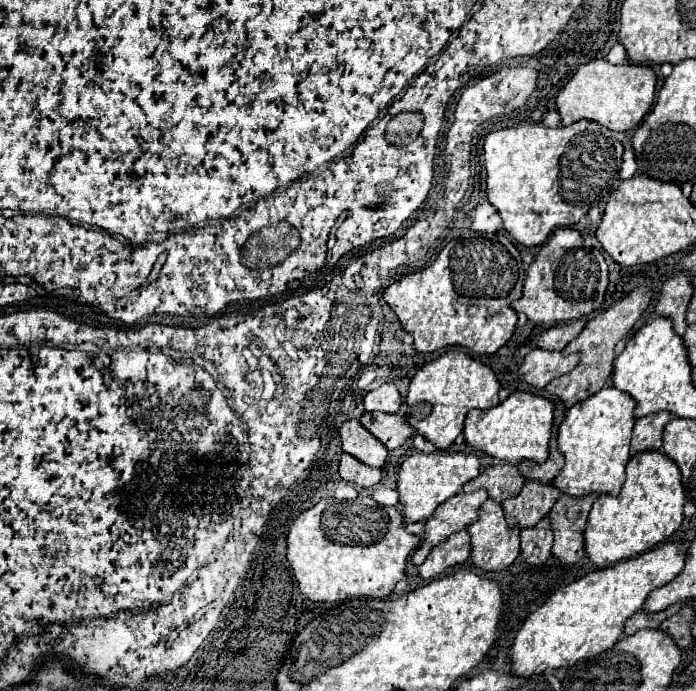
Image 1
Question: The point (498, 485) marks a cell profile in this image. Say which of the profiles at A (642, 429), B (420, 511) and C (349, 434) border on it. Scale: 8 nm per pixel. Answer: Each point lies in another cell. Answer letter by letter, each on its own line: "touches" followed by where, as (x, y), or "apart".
A: apart
B: touches (469, 481)
C: apart

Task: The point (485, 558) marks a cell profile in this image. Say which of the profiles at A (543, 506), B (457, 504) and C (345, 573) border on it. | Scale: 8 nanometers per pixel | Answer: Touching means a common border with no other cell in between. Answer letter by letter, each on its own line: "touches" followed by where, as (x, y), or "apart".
A: touches (506, 521)
B: touches (477, 514)
C: apart

